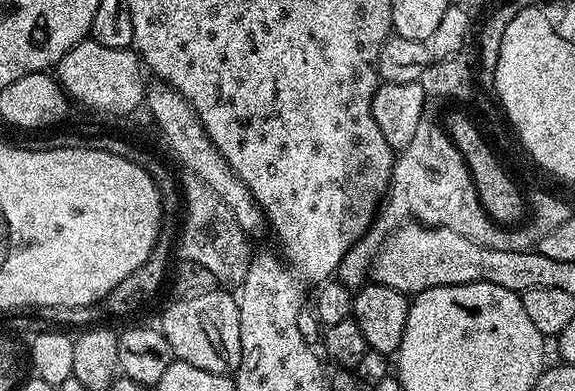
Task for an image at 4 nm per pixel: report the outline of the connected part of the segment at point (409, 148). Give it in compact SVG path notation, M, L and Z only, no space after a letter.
M428 120L421 121L412 141L395 155L392 182L378 214L378 222L387 228L395 228L409 219L425 226L445 226L480 246L502 248L502 252L522 252L524 242L536 234L536 226L520 234L520 224L511 226L492 220L478 200L464 157L447 133L438 126L436 130L435 124Z

